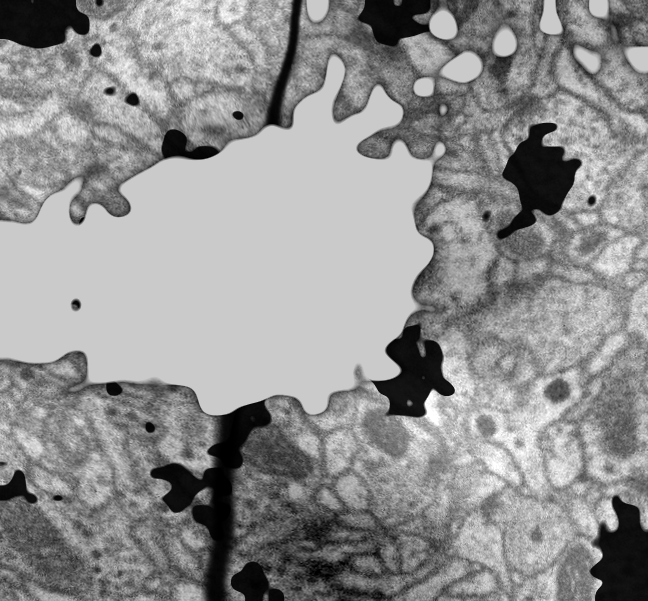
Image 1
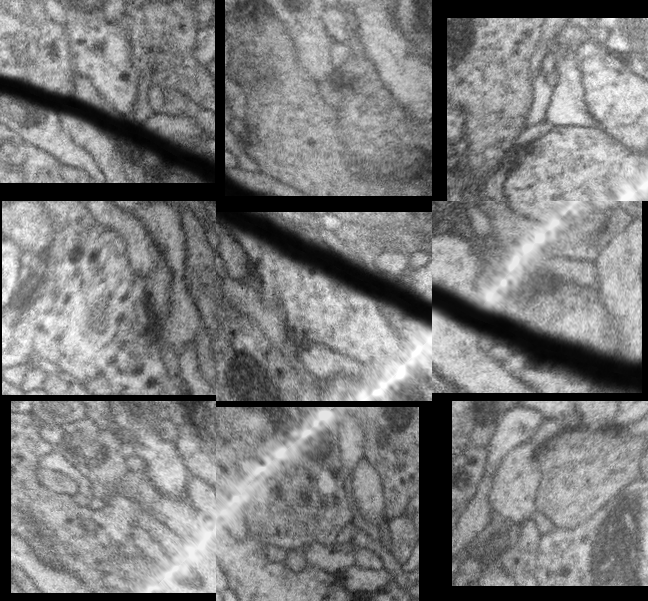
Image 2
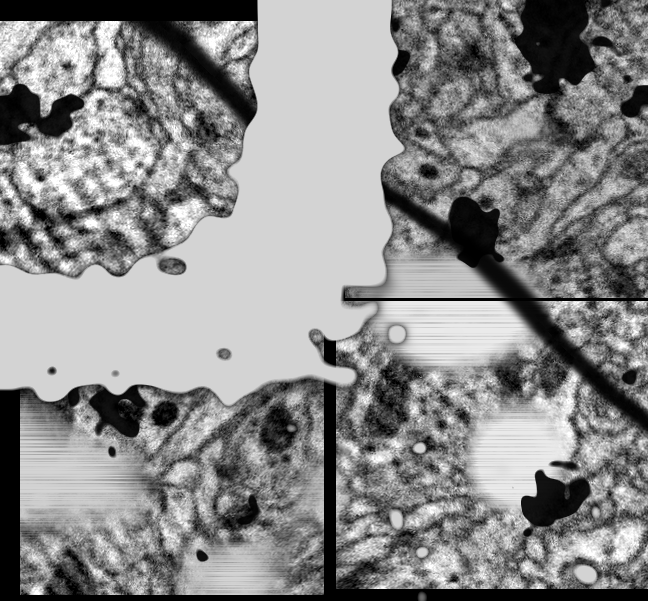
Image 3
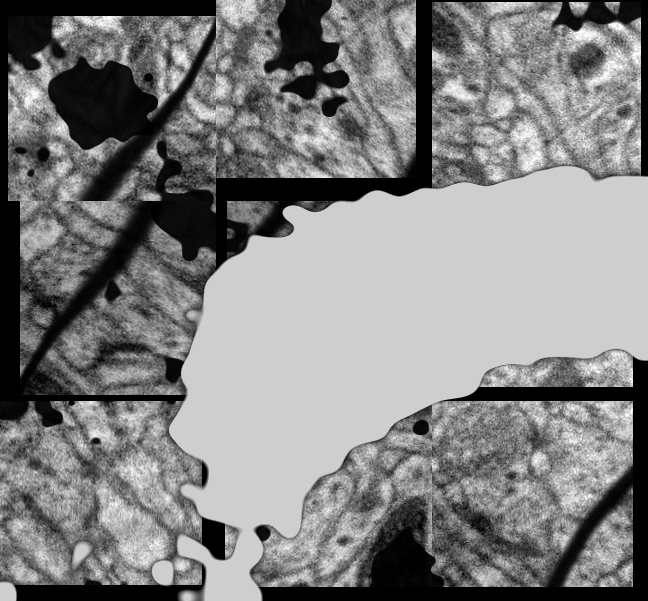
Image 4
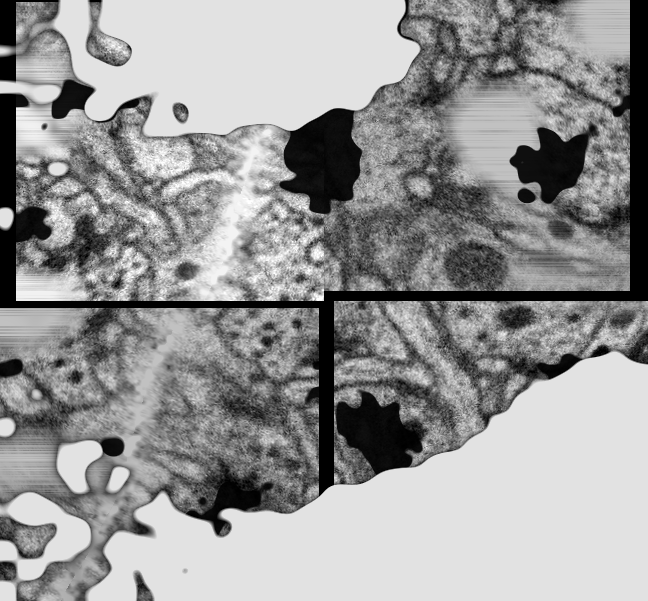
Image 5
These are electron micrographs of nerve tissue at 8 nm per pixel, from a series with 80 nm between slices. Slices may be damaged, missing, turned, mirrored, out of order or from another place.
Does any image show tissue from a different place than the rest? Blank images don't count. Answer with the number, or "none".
none

